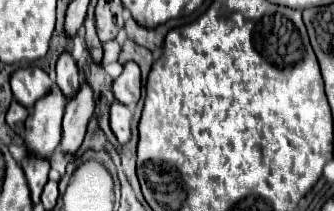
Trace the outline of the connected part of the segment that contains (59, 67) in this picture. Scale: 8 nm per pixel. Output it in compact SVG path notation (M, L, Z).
M62 52L56 62L56 84L62 88L62 92L70 98L74 90L80 86L80 72L70 52Z

